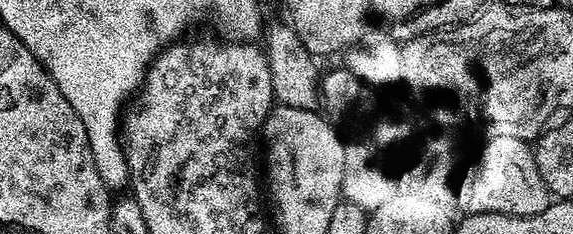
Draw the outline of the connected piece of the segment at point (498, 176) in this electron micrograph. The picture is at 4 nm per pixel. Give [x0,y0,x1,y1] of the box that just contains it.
[456,136,552,216]

